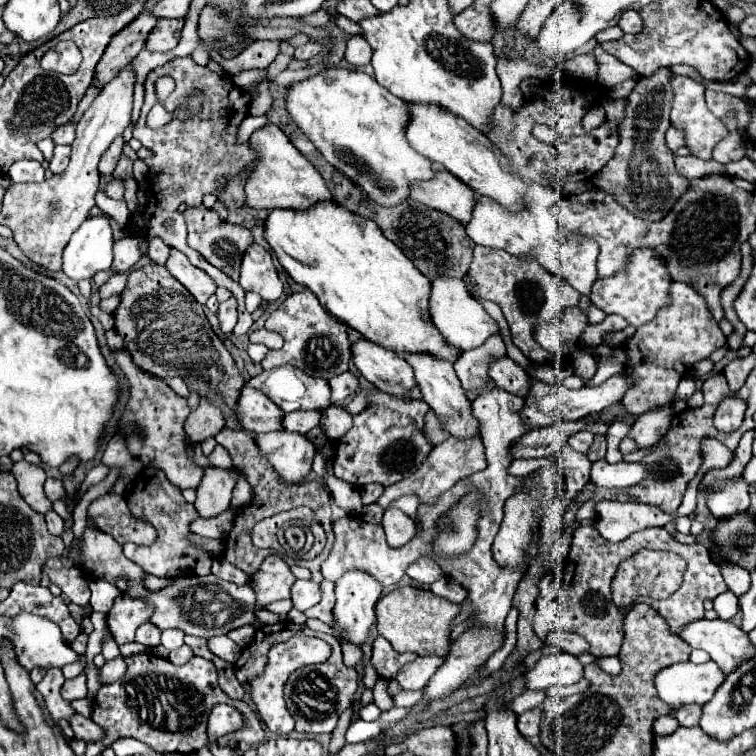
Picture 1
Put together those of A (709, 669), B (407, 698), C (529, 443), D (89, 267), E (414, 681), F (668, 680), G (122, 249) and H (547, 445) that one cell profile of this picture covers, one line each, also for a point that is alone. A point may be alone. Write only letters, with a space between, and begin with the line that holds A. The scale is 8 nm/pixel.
A F
B
C H
D
E
G

